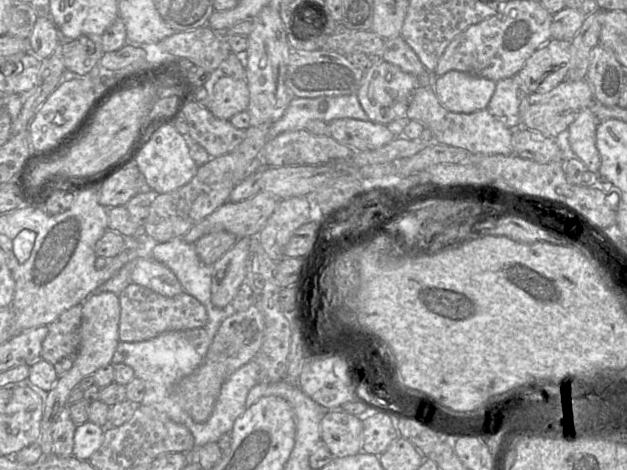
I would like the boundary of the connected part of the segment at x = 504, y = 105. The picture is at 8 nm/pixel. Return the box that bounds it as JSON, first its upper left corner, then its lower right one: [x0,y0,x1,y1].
[488,74,530,128]

